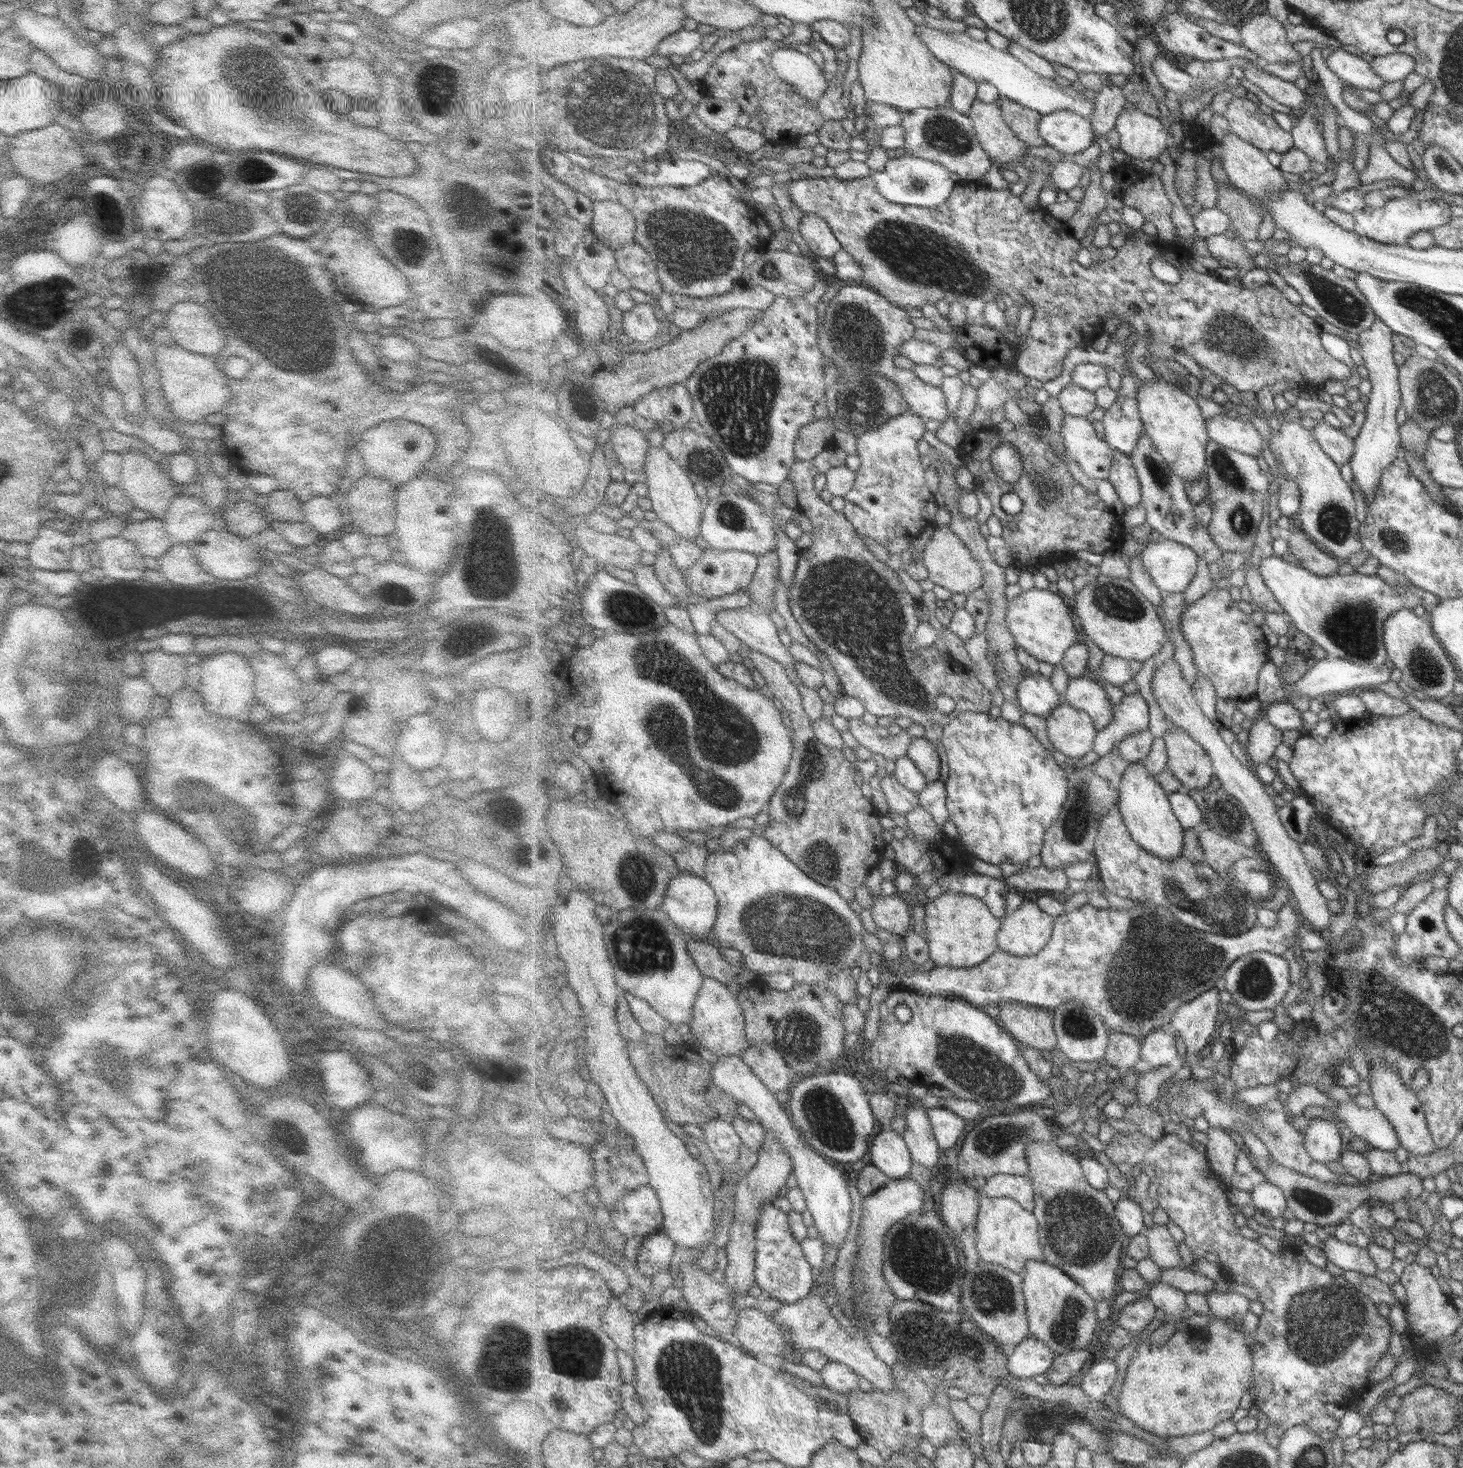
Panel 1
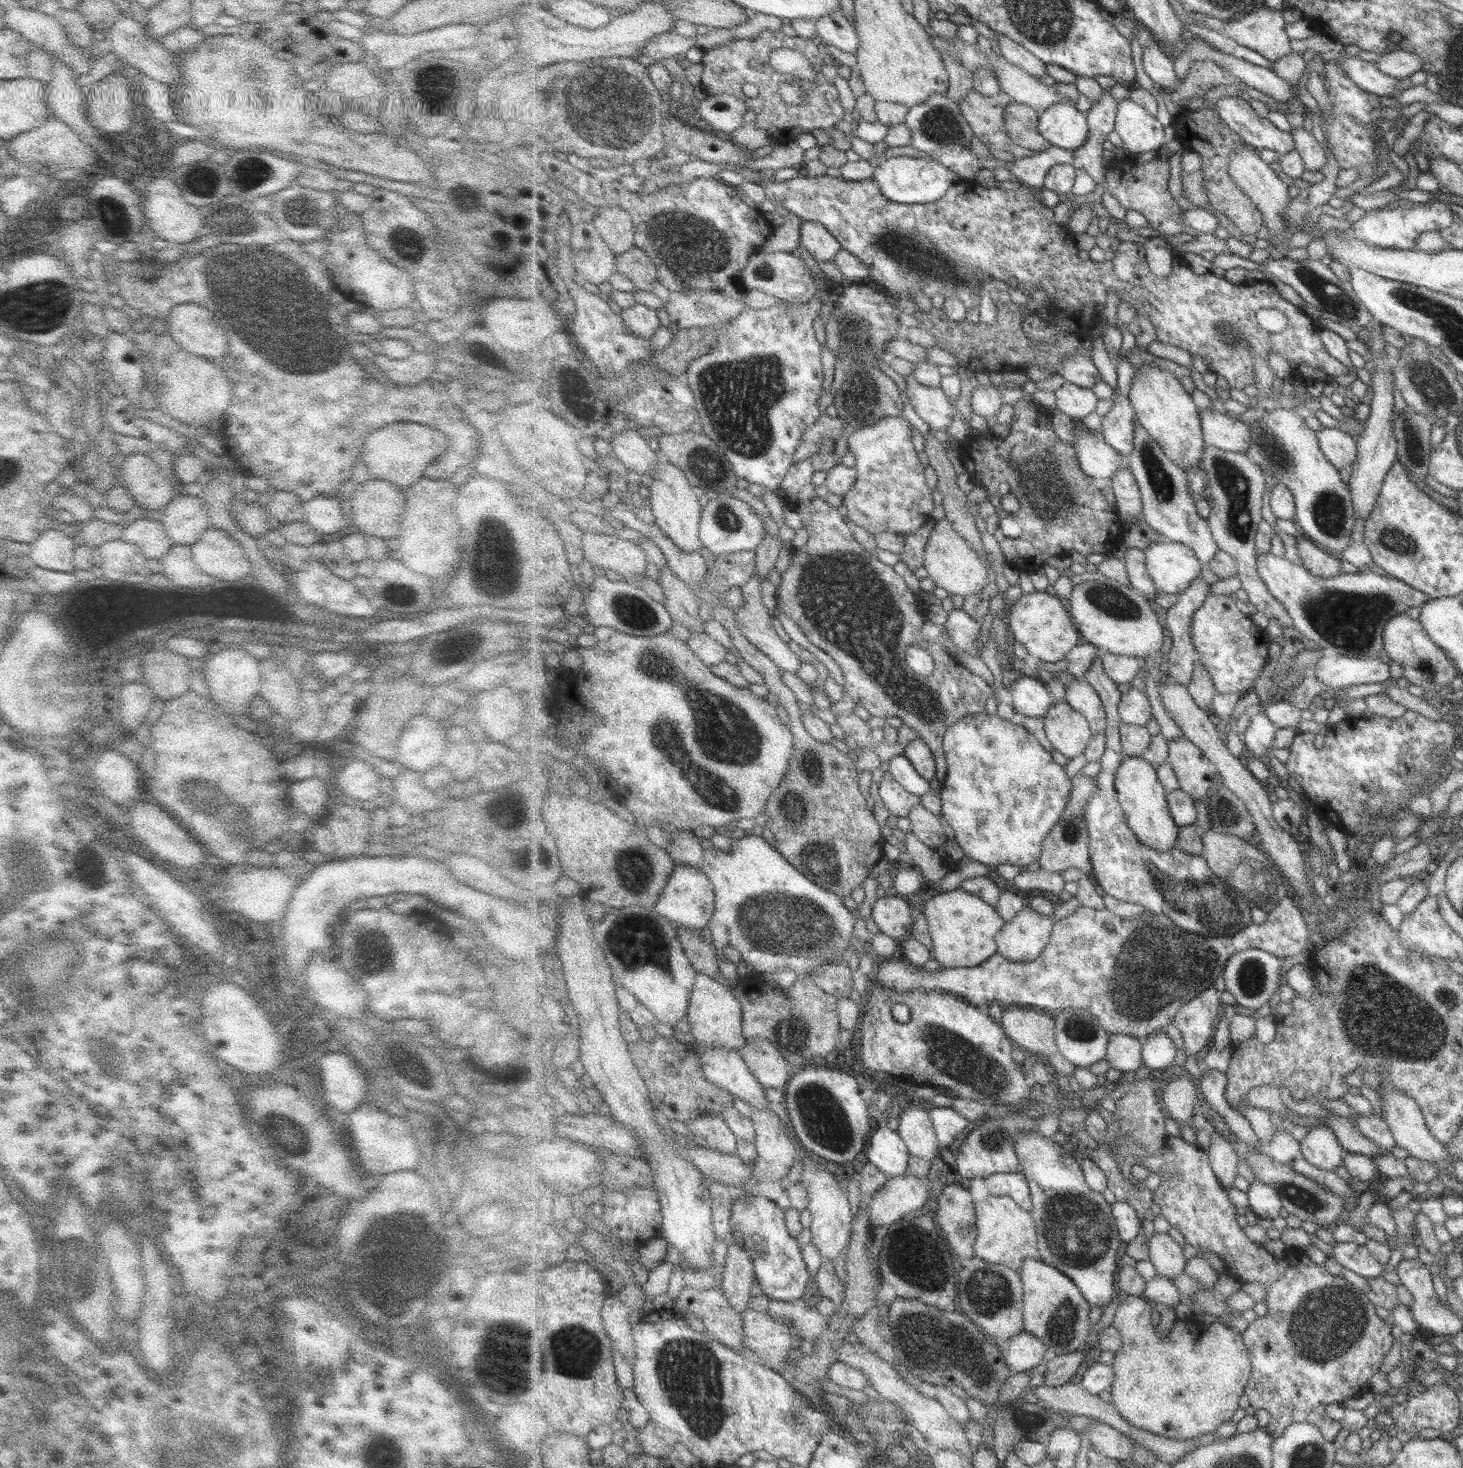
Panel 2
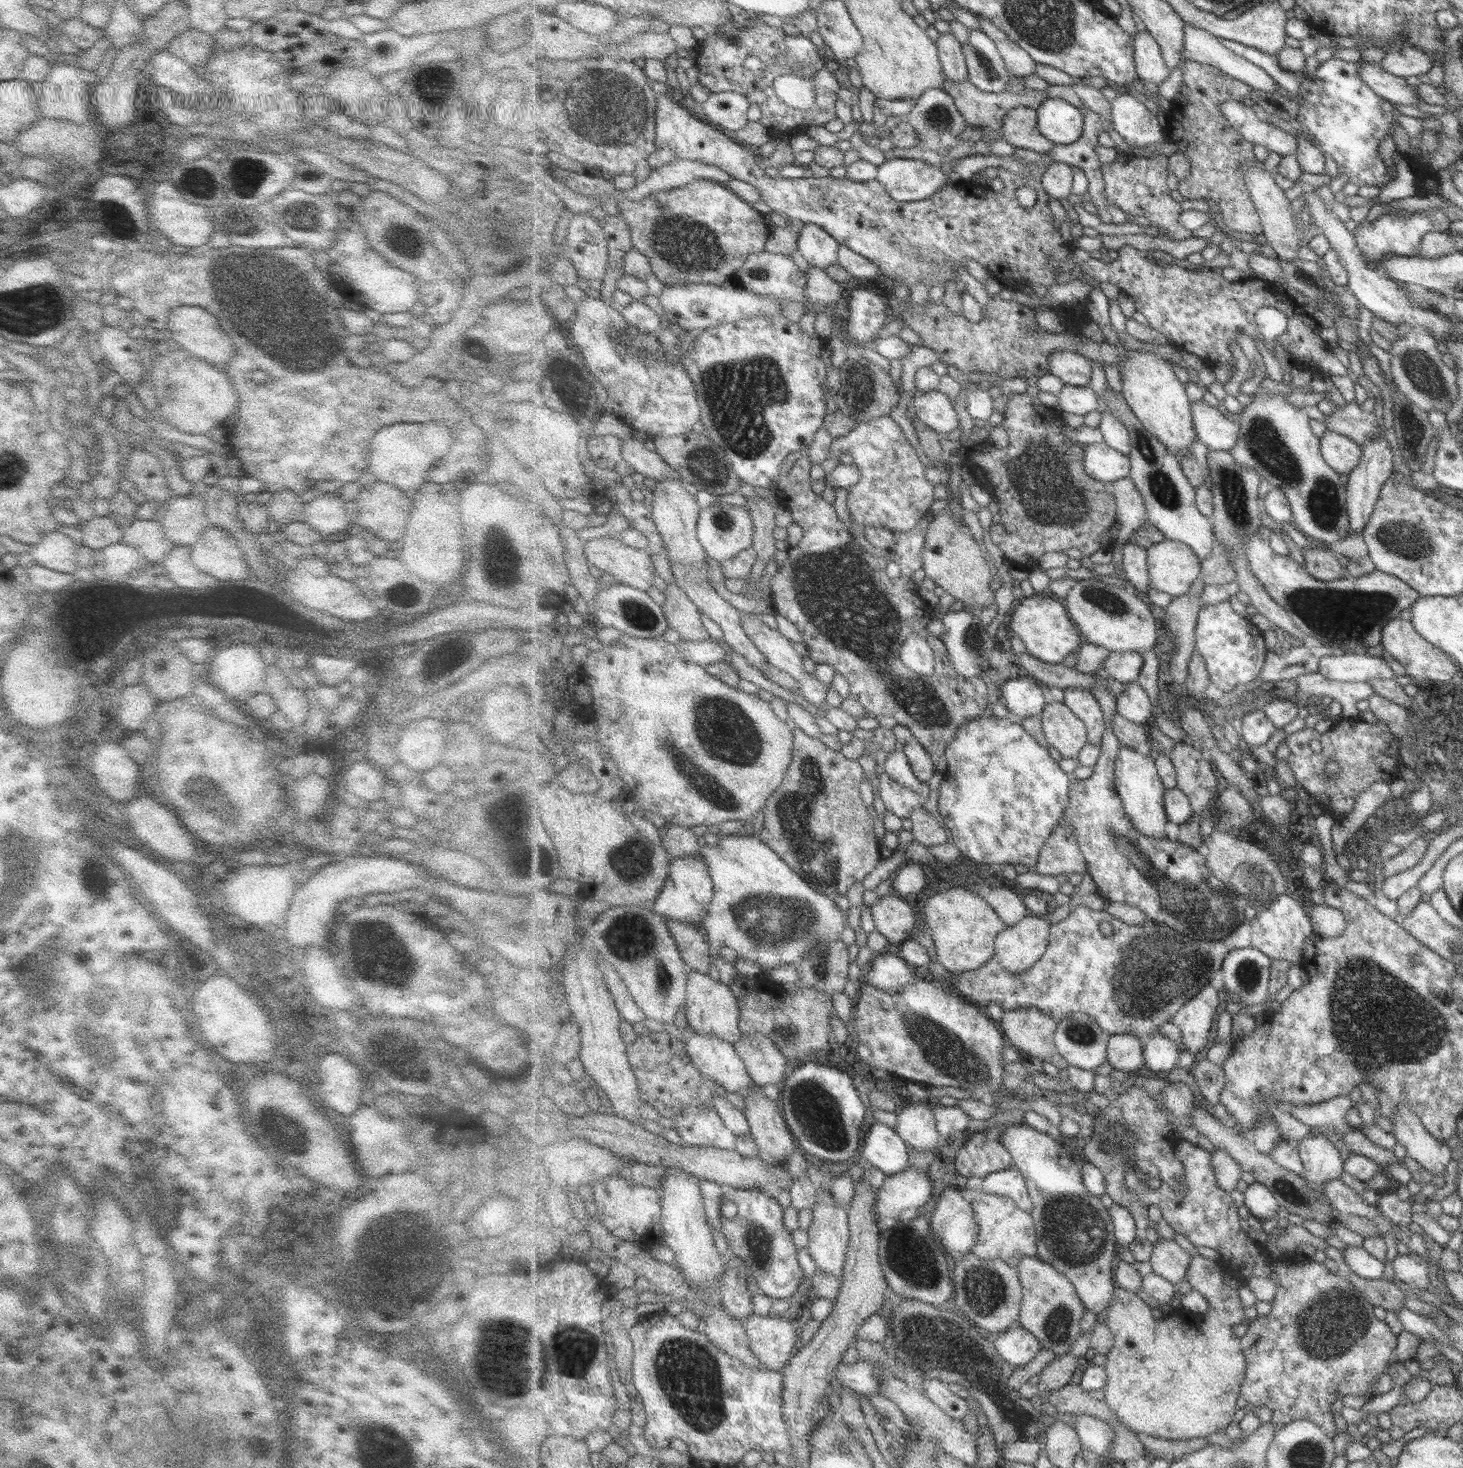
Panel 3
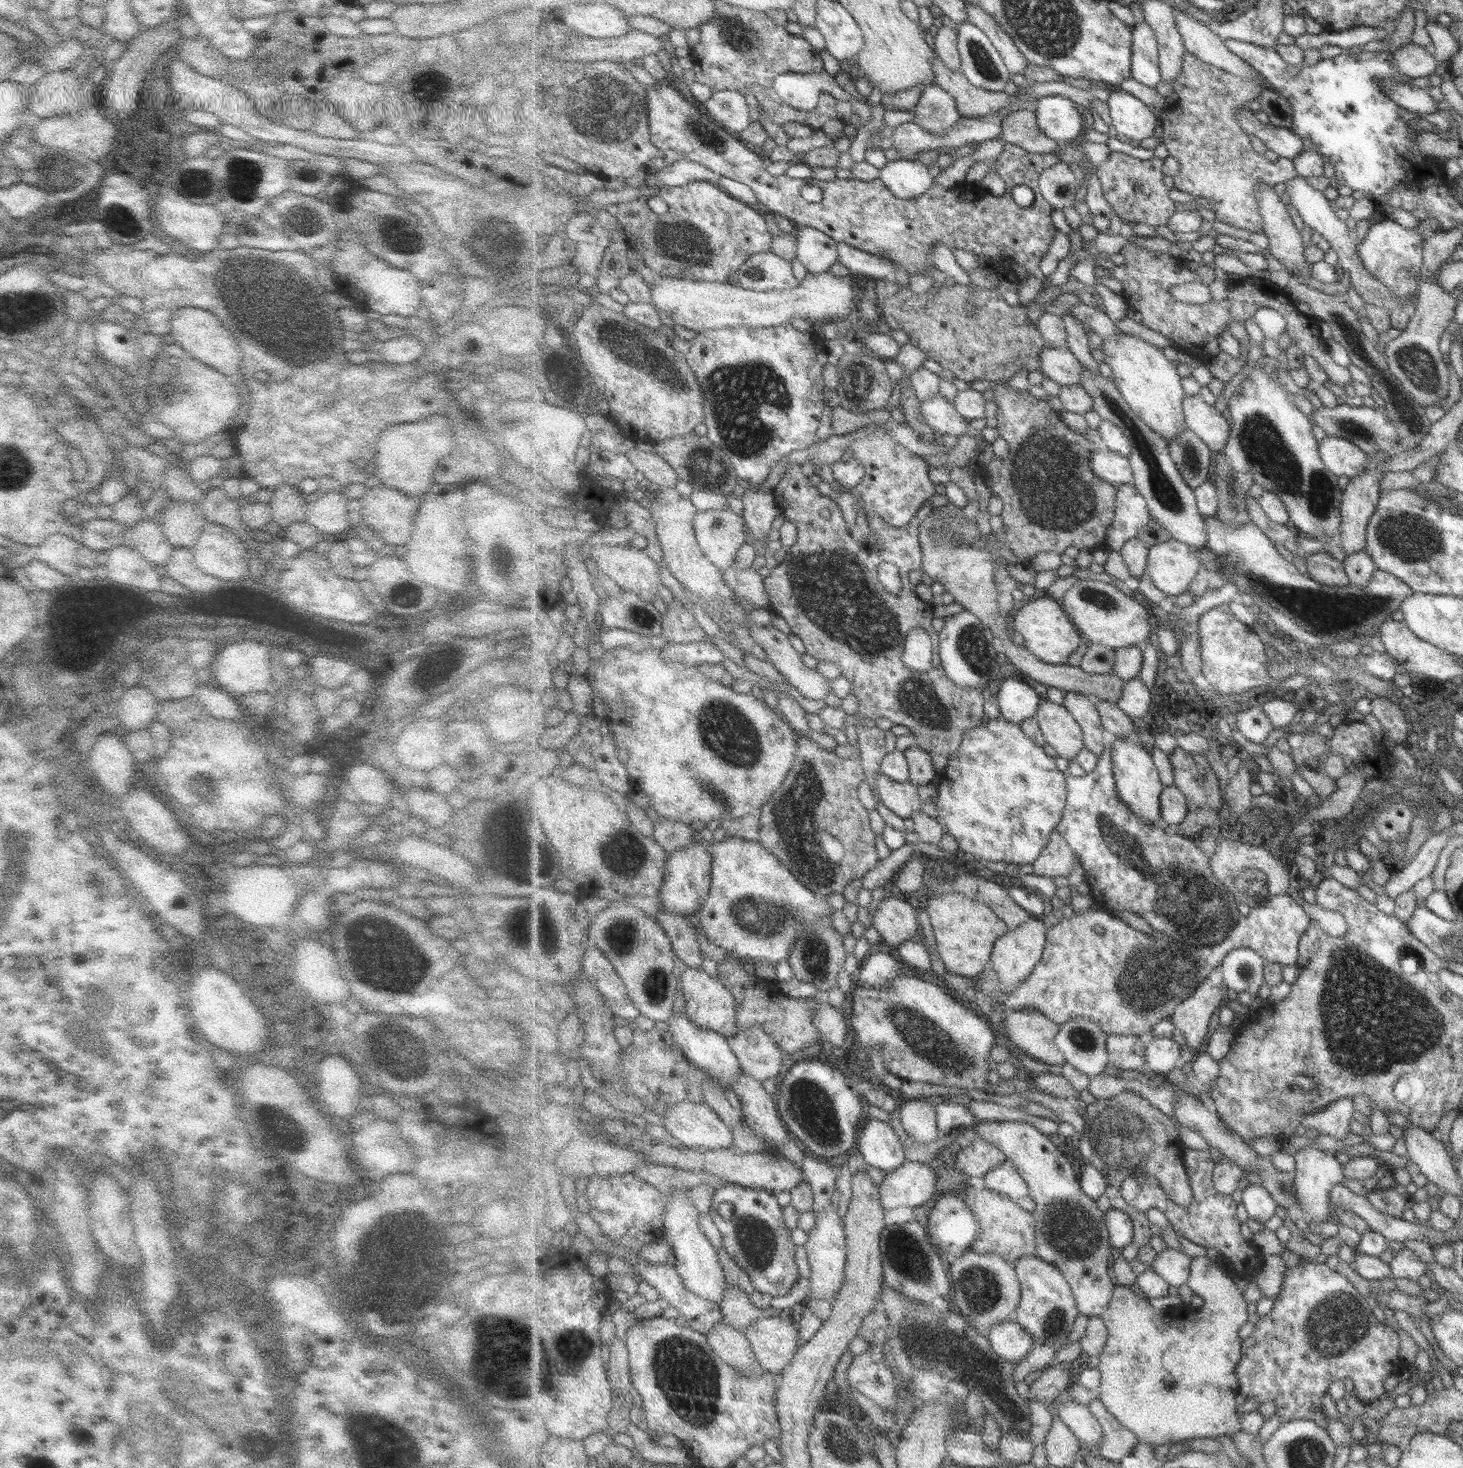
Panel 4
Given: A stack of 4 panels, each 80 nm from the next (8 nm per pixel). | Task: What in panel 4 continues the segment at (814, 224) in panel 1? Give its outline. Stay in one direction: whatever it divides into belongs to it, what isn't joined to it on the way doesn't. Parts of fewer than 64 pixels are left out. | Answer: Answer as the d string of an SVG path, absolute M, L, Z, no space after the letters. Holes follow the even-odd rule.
M798 227L797 259L809 273L821 274L838 262L838 241L813 227Z

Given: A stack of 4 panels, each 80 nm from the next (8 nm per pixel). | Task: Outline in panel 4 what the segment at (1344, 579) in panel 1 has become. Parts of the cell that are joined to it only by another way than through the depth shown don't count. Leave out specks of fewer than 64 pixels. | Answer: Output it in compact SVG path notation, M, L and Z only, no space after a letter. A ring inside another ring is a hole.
M1218 514L1204 517L1209 538L1206 546L1199 548L1203 565L1210 571L1223 573L1228 582L1237 586L1238 592L1251 597L1259 593L1272 607L1278 608L1327 644L1376 634L1385 622L1391 620L1391 616L1401 610L1405 599L1413 596L1414 590L1410 585L1398 576L1379 569L1364 587L1319 584L1319 581L1299 572L1293 563L1285 560L1275 548L1275 542L1257 524L1248 522L1242 526L1230 526Z

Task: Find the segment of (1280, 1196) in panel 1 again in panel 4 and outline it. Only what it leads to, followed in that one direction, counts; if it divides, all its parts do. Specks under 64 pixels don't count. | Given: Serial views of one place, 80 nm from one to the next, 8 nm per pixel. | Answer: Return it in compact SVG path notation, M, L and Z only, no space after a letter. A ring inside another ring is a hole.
M1249 1185L1242 1191L1242 1204L1253 1227L1262 1228L1265 1222L1275 1216L1278 1203L1263 1185Z

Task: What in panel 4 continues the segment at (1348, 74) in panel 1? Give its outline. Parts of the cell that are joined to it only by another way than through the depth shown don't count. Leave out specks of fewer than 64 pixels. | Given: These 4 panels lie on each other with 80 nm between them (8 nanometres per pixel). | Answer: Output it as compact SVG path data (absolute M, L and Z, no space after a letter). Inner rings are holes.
M1393 77L1383 79L1381 85L1386 89L1386 92L1389 92L1391 100L1402 105L1408 111L1431 114L1436 110L1437 102L1434 102L1425 87L1419 88L1405 81L1398 81Z

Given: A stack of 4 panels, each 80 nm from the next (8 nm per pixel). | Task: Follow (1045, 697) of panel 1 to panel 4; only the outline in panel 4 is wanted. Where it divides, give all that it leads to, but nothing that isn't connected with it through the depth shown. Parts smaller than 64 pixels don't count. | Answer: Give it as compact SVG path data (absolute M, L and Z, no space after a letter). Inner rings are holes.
M1011 678L1001 681L1001 688L991 699L1000 706L1002 716L1015 724L1035 717L1044 701L1033 686Z

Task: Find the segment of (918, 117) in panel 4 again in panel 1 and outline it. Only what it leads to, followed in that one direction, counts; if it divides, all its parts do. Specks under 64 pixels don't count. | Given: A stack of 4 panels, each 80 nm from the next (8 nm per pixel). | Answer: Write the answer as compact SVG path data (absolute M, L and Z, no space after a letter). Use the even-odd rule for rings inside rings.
M952 106L918 108L904 114L900 124L906 131L905 154L942 164L965 182L979 182L991 170L990 156L979 143L972 118L957 112Z

